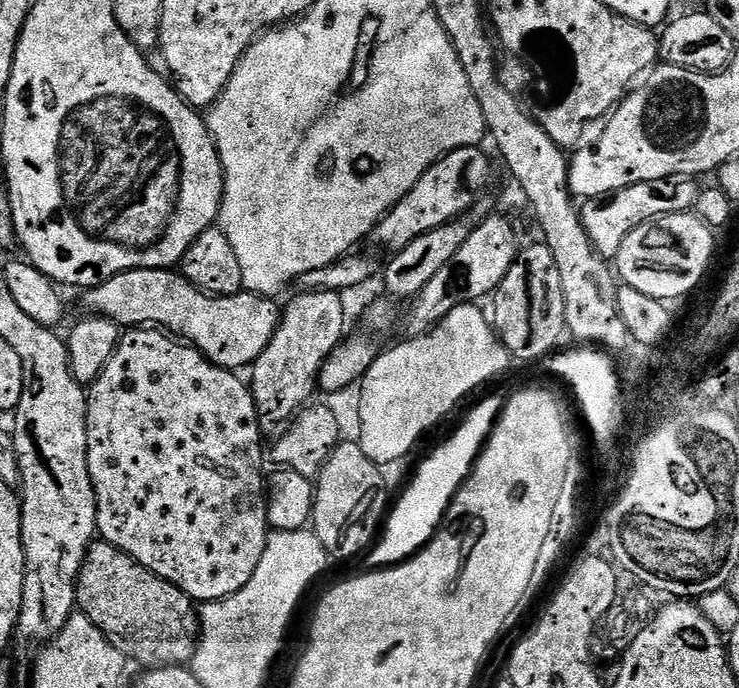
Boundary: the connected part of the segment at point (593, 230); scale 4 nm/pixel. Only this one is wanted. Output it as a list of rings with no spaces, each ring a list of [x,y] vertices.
[[[672,176],[669,180],[654,182],[638,182],[634,186],[626,186],[613,192],[607,198],[588,198],[579,209],[580,220],[584,223],[586,234],[593,248],[605,258],[614,258],[626,236],[636,227],[648,220],[656,220],[660,216],[676,213],[691,213],[700,199],[701,185],[695,179]]]

